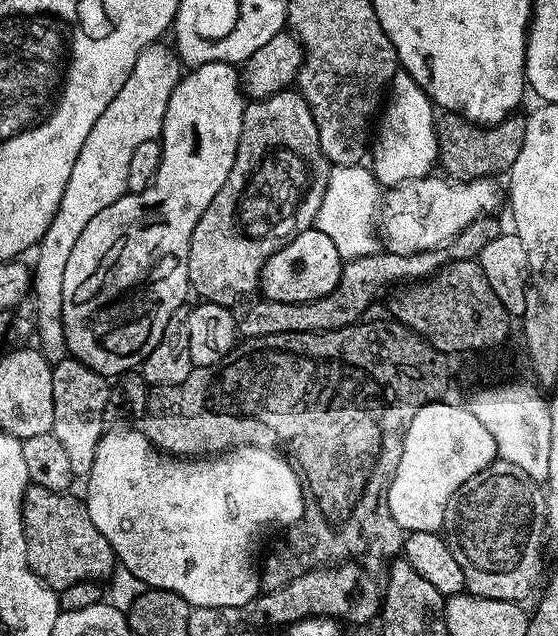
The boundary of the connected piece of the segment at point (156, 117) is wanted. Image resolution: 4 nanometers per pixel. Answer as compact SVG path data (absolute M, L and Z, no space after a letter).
M163 44L144 47L141 55L137 55L137 63L133 63L129 79L125 79L125 87L113 95L113 103L109 103L109 107L101 111L101 119L93 123L93 131L89 131L85 144L81 146L81 155L77 155L77 163L73 163L73 175L69 175L69 183L65 183L61 207L57 207L57 215L53 215L49 231L45 231L38 243L39 254L33 264L35 325L39 331L38 348L49 362L66 361L69 357L61 309L65 263L89 219L105 211L109 203L117 203L117 199L127 192L129 163L133 159L134 149L141 143L156 140L163 132L169 95L173 95L181 76L181 62L174 48Z

